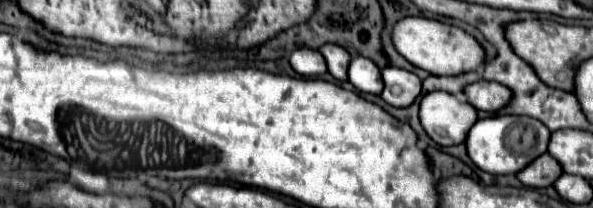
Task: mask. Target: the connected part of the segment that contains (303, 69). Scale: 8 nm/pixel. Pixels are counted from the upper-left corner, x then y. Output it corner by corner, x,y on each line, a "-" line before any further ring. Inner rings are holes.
297,49
291,53
289,61
291,61
291,67
303,77
319,77
327,71
325,59
321,57
319,51
313,51
313,49

